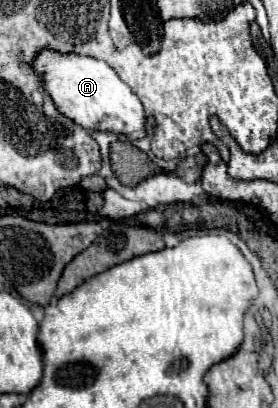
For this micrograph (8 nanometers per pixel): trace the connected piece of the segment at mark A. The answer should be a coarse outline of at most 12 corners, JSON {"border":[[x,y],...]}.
{"border":[[46,49],[34,69],[88,131],[146,137],[142,101],[108,63]]}

